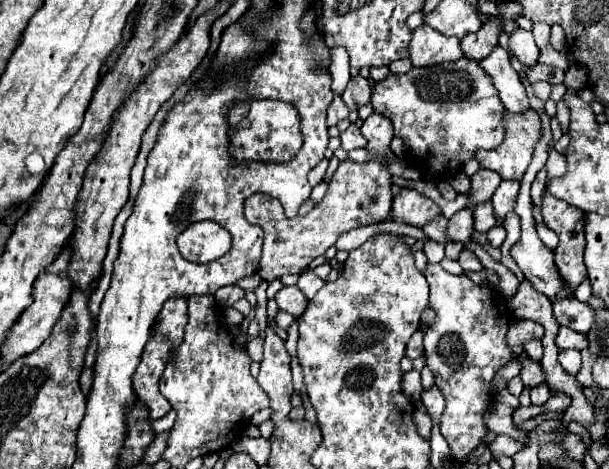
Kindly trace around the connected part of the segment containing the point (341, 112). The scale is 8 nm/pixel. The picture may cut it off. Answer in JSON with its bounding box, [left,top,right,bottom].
[328,95,350,127]

